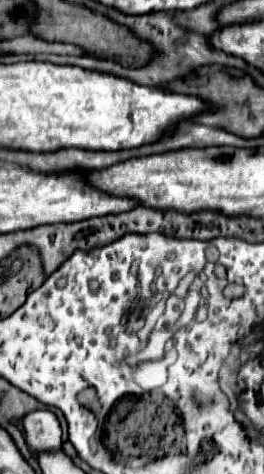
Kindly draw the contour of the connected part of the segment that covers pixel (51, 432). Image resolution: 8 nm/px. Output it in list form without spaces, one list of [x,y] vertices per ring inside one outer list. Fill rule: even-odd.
[[[36,409],[24,415],[22,419],[24,431],[26,431],[26,443],[32,451],[52,451],[62,445],[60,441],[60,423],[56,415],[48,409]]]

